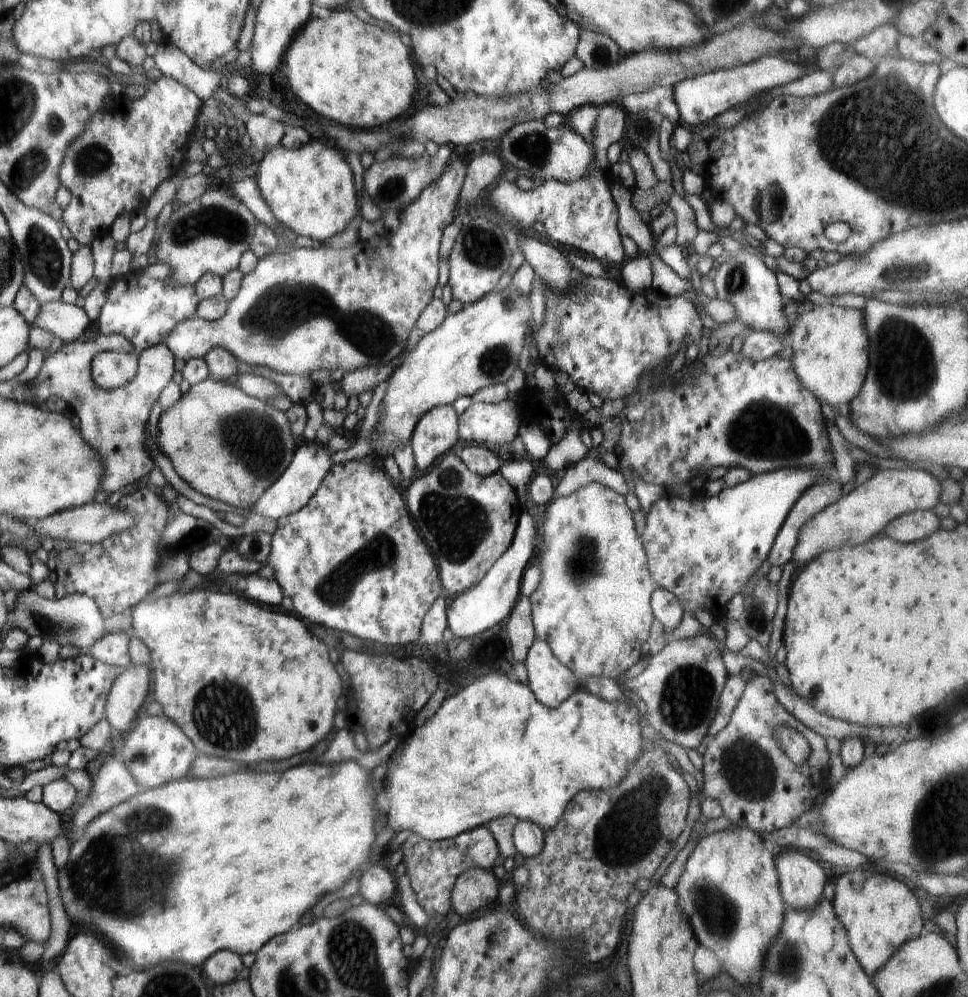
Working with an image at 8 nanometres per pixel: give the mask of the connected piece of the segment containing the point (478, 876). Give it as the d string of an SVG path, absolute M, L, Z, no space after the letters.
M467 868L455 880L451 892L452 910L464 917L493 904L498 898L500 886L492 870Z

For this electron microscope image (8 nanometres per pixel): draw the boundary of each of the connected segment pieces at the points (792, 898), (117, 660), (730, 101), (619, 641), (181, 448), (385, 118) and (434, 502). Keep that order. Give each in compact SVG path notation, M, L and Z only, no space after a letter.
M794 850L784 856L775 854L774 859L786 908L808 910L816 906L828 882L820 863Z
M129 632L108 634L100 638L98 644L92 646L92 652L89 655L110 666L116 666L120 670L126 669L132 664L129 652L130 637Z
M766 55L756 59L750 64L736 66L728 70L717 70L708 74L700 74L676 83L674 90L674 102L680 114L680 124L688 128L702 127L712 118L742 105L754 95L760 95L765 90L774 86L780 86L800 78L811 70L801 59L799 62L786 60L782 56Z
M592 482L578 488L570 496L555 498L546 510L542 548L534 563L538 563L538 558L542 580L529 597L536 639L547 642L554 656L574 672L581 688L590 676L606 676L616 681L620 674L624 675L644 657L642 645L648 640L654 622L650 601L655 585L626 497L604 488L598 482Z
M208 377L191 386L178 402L160 415L156 428L160 450L190 488L247 513L256 500L286 472L297 449L286 412L264 402L251 397L236 385Z
M335 9L326 19L312 16L294 35L284 56L284 66L288 68L286 77L296 98L328 120L352 129L377 130L396 120L410 108L418 80L408 49L409 45L406 48L396 32L380 30L378 26L356 18L348 10L342 12L342 9Z
M452 452L445 453L430 472L408 486L405 506L414 528L435 558L445 593L458 595L476 586L510 548L524 510L516 490L500 472L485 477L474 474Z

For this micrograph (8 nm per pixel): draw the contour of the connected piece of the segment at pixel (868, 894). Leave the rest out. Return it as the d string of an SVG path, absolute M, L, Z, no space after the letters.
M860 867L851 868L850 872L838 878L835 887L834 912L848 934L856 960L871 979L904 942L919 937L930 926L924 926L920 904L912 890L908 890L896 877L871 873Z

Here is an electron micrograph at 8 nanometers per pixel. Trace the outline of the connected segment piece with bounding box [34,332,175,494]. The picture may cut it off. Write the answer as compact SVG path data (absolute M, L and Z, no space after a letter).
M100 332L96 333L94 337L90 337L85 342L79 341L70 341L66 343L65 346L61 346L61 348L54 352L54 354L45 354L44 361L41 367L40 372L35 377L36 386L34 386L34 398L36 398L36 402L44 402L44 406L46 406L45 401L50 398L50 396L60 396L64 402L68 405L69 408L72 408L78 416L80 416L80 426L82 426L82 434L86 434L86 442L90 442L88 446L90 448L96 448L96 450L100 450L100 452L96 452L98 456L100 456L100 462L104 464L104 476L102 476L102 483L100 488L98 488L98 492L116 492L118 490L122 490L124 486L128 486L129 484L135 484L137 482L143 482L146 478L148 478L150 472L152 472L154 467L154 460L150 458L150 454L148 454L148 450L146 450L146 436L144 436L144 428L146 428L146 422L148 421L148 417L150 416L150 410L152 410L152 406L158 402L158 396L160 396L160 392L164 390L164 387L174 378L174 366L175 366L175 358L172 352L170 352L169 347L166 347L163 344L159 344L158 346L150 346L150 348L146 348L144 352L140 352L140 360L138 360L138 370L136 370L136 376L134 376L134 380L132 382L128 382L124 388L116 388L116 390L102 390L102 388L96 388L96 384L94 384L94 380L92 380L92 361L95 354L99 352L123 352L129 353L133 352L133 343L129 341L122 334L101 334Z

